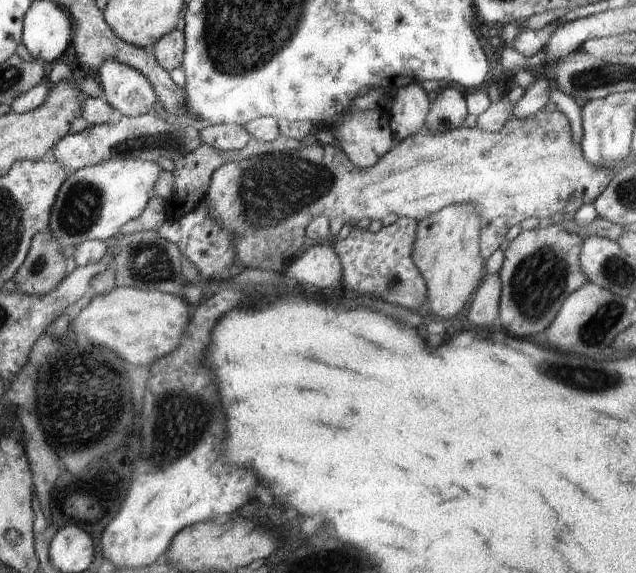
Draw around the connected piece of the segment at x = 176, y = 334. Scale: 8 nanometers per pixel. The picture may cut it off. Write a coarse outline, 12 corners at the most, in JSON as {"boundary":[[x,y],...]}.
{"boundary":[[116,286],[68,327],[132,365],[172,353],[192,310],[181,295]]}

